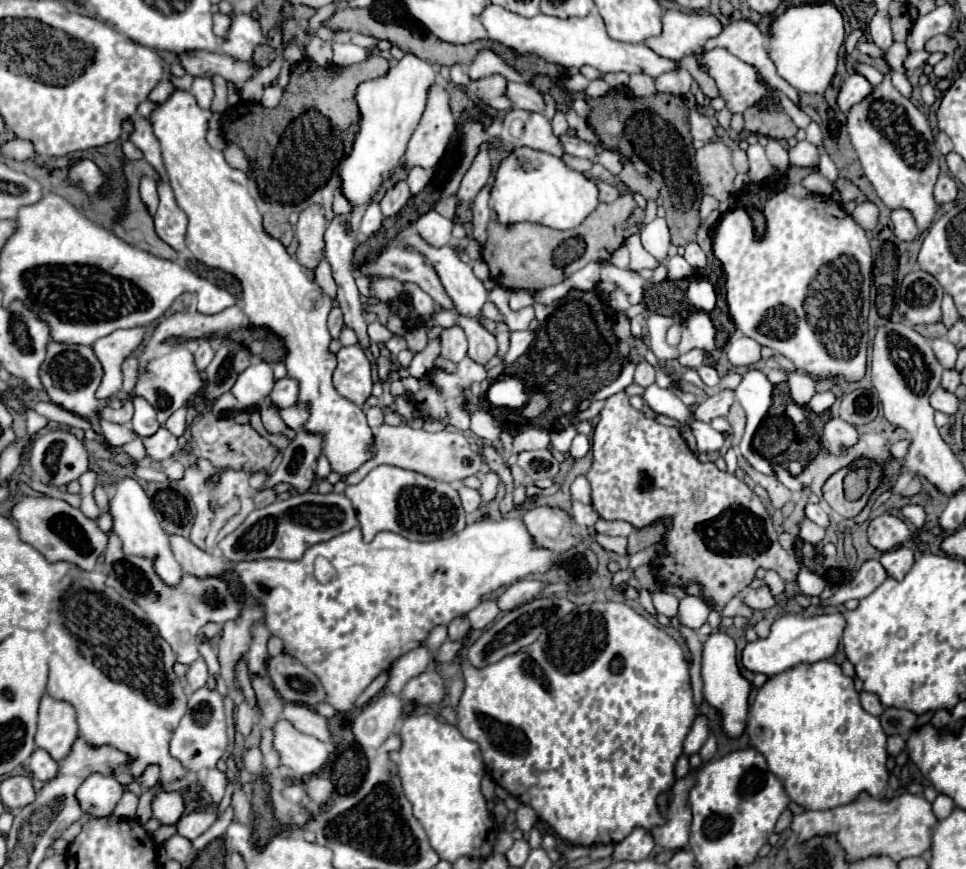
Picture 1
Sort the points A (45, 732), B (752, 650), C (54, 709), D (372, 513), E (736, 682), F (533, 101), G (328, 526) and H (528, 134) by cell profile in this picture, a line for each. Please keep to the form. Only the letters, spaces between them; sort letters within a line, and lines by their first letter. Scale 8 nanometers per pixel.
A C
B
D
E
F
G
H

